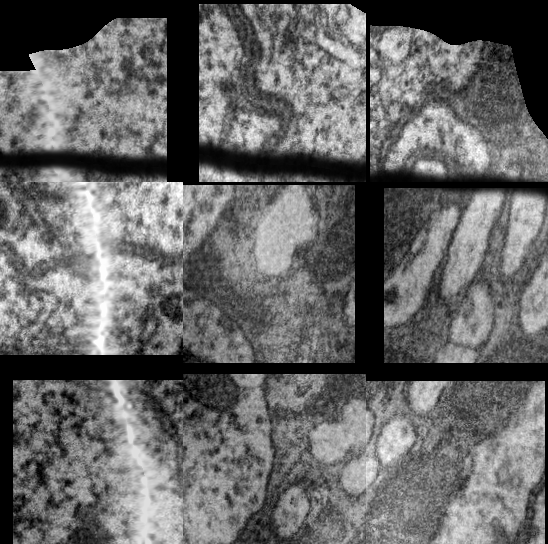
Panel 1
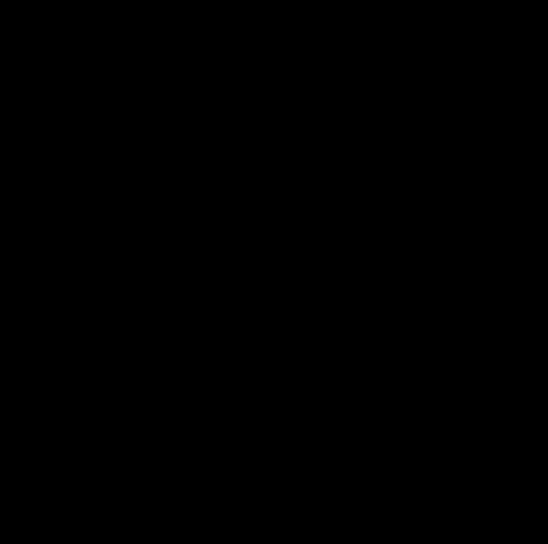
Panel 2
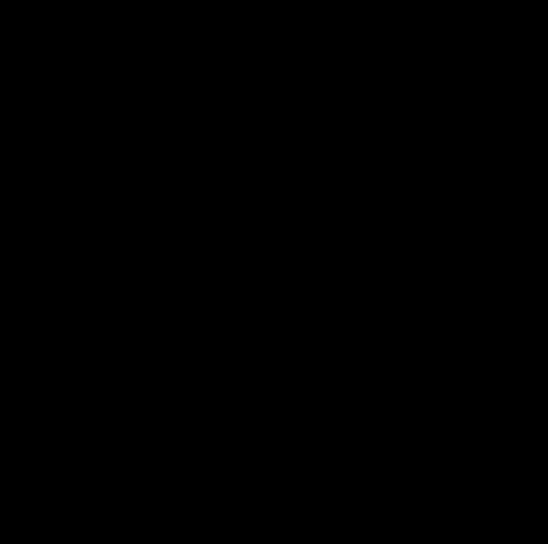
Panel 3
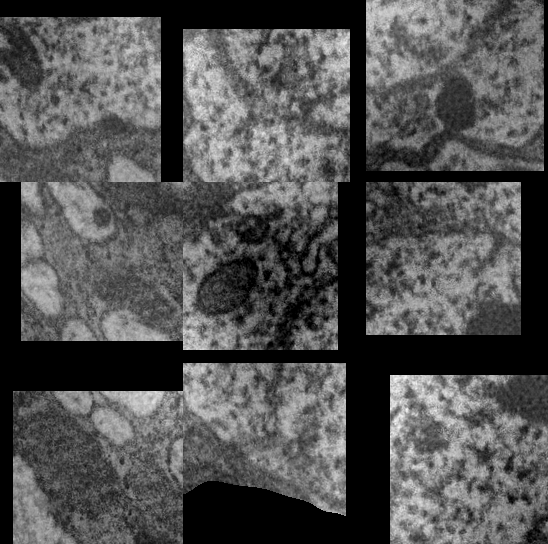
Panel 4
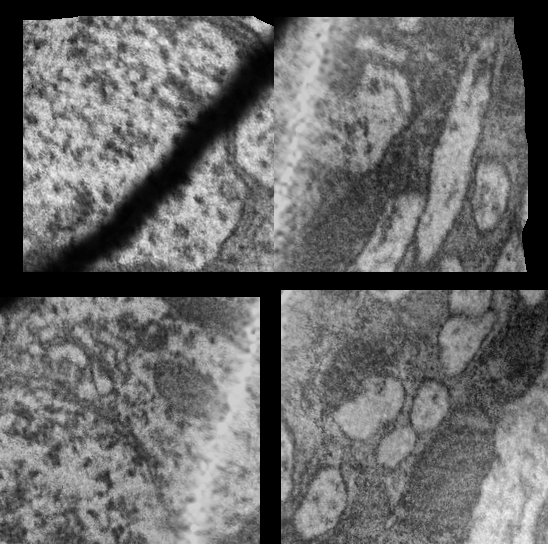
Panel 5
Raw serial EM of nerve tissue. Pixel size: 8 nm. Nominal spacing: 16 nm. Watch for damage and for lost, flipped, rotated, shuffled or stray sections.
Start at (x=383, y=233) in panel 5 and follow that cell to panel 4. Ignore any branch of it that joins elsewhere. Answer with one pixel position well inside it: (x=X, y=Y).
(x=88, y=216)

